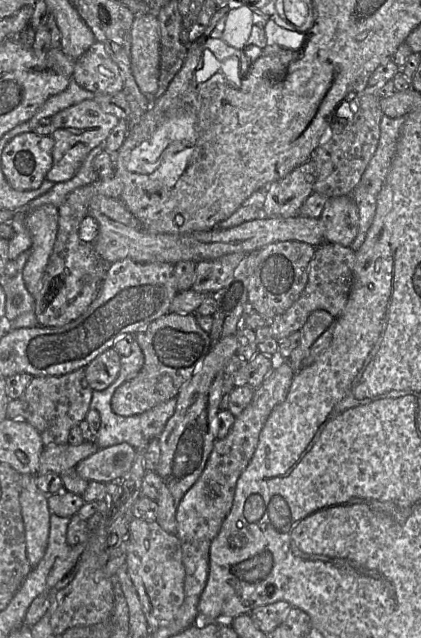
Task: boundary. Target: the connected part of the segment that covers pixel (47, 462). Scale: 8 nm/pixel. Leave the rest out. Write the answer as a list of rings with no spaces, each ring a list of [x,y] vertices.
[[[84,441],[80,445],[49,444],[44,447],[37,475],[62,472],[75,466],[84,458],[97,452],[100,448],[94,442]]]

